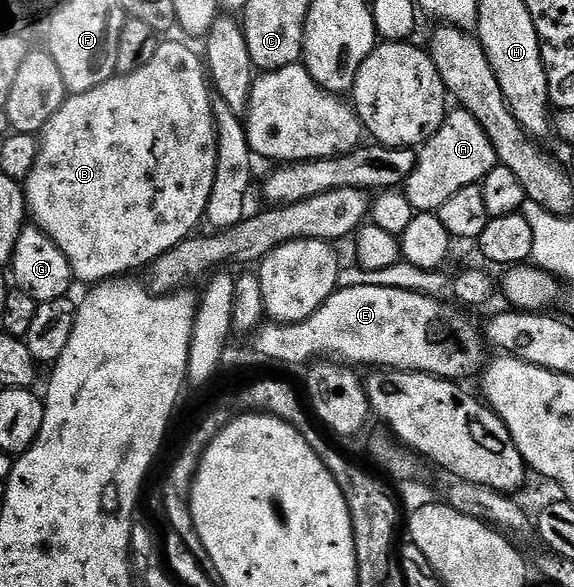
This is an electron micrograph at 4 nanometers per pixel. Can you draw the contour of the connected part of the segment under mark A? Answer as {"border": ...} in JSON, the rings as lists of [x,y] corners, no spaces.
{"border":[[[453,109],[446,114],[440,129],[420,148],[415,159],[415,170],[403,184],[403,194],[414,212],[437,213],[461,190],[478,186],[496,166],[497,154],[479,121],[475,121],[471,113]]]}

